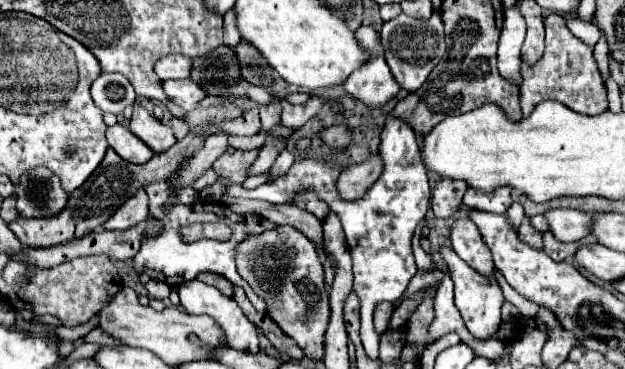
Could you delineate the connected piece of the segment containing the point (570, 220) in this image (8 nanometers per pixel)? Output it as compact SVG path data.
M558 208L558 210L548 210L544 212L550 232L560 240L560 242L578 242L584 236L590 234L590 222L592 216L582 212L582 210L568 210L568 208Z

